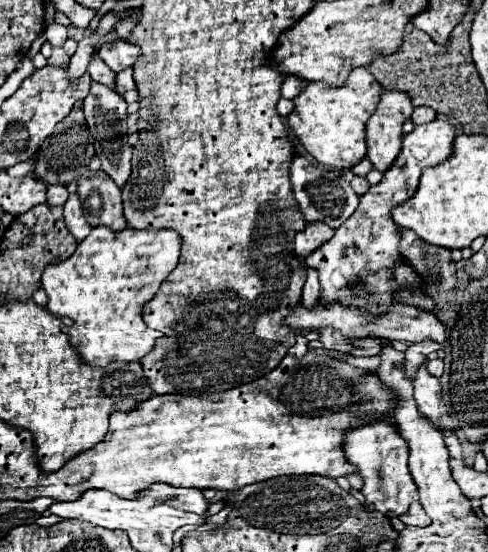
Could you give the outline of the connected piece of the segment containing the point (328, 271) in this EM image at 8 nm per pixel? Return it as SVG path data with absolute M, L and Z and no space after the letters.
M441 118L415 126L411 134L405 134L399 158L383 174L383 180L361 196L355 216L351 216L339 230L335 230L335 236L327 244L305 258L305 266L319 272L323 304L343 302L343 306L355 306L359 310L367 310L373 316L387 314L393 304L409 304L425 312L433 312L435 304L431 298L413 292L411 286L399 286L393 280L395 264L405 258L399 252L399 226L391 220L391 208L407 202L415 194L423 168L441 164L443 160L451 158L455 136L457 128Z

